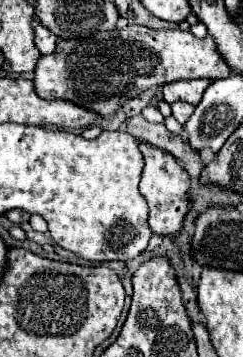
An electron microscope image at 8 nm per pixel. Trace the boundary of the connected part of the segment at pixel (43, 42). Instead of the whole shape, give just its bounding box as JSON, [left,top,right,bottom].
[35,23,57,55]

